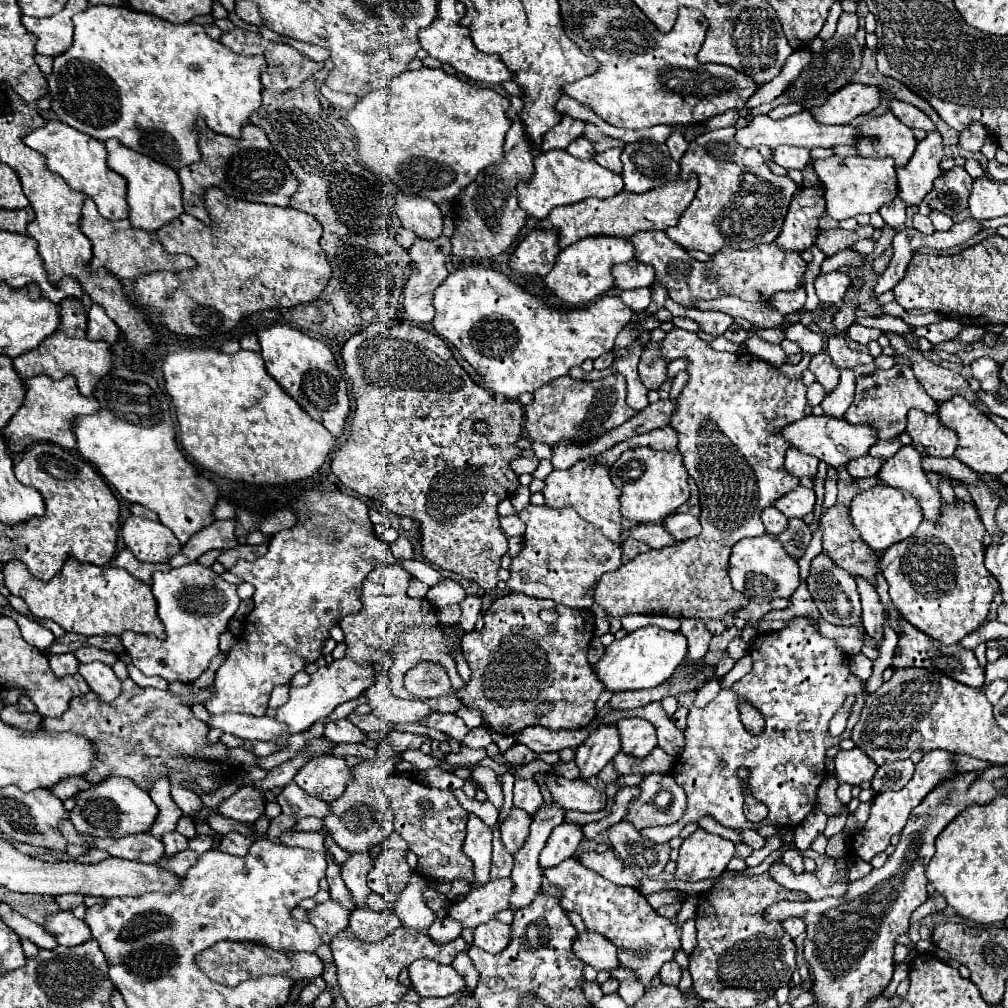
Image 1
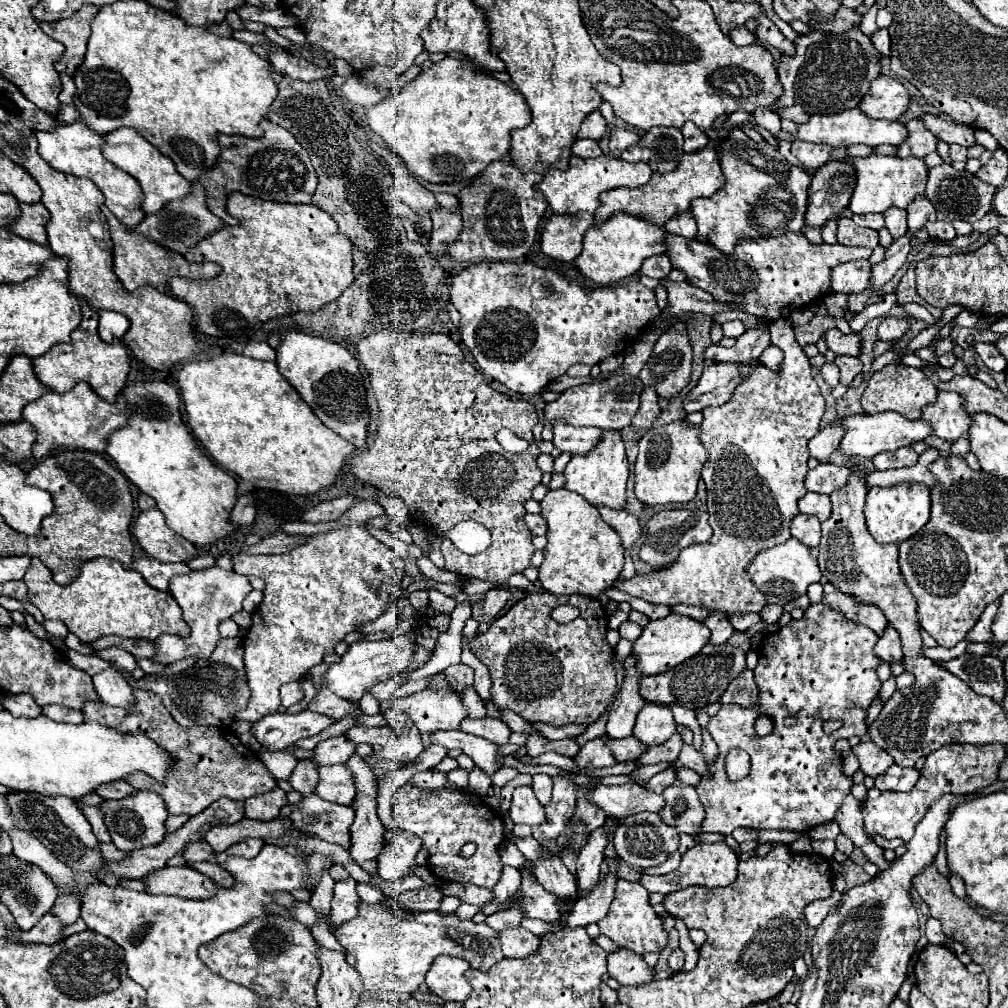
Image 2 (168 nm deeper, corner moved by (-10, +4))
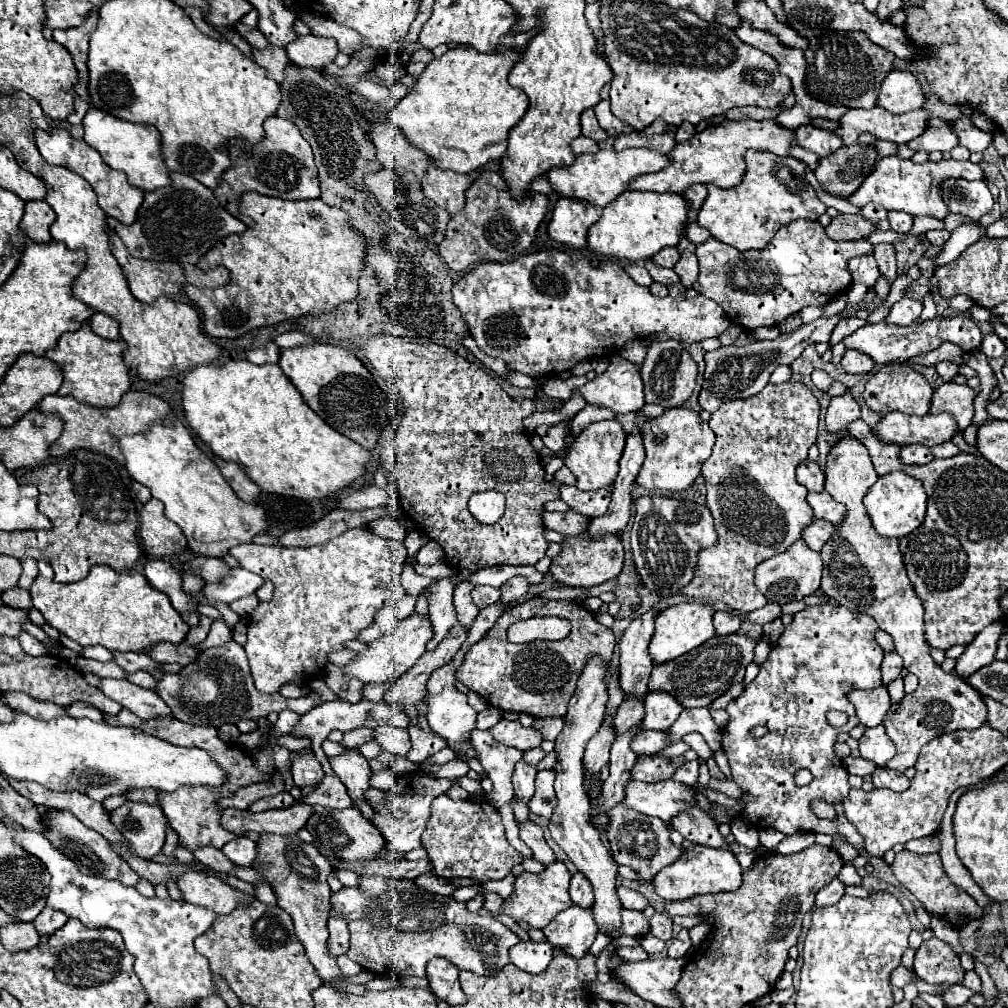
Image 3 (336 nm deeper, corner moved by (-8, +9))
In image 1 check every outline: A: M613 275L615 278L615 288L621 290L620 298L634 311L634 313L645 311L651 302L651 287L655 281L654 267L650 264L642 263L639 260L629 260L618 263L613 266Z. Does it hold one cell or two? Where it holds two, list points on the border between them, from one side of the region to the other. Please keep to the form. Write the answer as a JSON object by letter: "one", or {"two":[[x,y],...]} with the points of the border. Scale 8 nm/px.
{"A":{"two":[[650,287],[642,286],[621,291]]}}

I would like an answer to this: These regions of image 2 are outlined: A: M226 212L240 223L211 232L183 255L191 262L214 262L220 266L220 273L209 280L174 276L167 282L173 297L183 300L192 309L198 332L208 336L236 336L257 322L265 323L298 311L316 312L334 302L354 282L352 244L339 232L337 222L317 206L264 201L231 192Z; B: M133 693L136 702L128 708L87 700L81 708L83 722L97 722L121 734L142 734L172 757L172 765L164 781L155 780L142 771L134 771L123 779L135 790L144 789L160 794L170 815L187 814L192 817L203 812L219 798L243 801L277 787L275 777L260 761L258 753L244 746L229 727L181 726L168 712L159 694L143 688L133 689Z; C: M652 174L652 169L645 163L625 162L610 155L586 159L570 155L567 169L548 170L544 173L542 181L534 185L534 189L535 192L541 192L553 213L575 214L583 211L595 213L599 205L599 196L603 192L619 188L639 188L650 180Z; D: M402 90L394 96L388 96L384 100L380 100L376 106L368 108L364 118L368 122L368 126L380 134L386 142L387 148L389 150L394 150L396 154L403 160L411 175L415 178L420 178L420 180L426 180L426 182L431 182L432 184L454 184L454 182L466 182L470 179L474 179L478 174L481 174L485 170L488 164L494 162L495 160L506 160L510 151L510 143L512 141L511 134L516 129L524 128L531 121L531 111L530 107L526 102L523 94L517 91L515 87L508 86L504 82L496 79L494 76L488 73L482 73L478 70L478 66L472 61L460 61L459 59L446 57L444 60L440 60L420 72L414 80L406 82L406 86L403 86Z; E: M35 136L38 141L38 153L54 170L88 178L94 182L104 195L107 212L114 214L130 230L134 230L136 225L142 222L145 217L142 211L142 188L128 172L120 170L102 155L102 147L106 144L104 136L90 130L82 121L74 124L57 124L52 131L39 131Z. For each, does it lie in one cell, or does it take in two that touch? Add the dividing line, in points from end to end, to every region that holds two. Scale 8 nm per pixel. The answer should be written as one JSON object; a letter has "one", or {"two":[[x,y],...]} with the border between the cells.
{"A":"one","B":"one","C":"one","D":"one","E":"one"}

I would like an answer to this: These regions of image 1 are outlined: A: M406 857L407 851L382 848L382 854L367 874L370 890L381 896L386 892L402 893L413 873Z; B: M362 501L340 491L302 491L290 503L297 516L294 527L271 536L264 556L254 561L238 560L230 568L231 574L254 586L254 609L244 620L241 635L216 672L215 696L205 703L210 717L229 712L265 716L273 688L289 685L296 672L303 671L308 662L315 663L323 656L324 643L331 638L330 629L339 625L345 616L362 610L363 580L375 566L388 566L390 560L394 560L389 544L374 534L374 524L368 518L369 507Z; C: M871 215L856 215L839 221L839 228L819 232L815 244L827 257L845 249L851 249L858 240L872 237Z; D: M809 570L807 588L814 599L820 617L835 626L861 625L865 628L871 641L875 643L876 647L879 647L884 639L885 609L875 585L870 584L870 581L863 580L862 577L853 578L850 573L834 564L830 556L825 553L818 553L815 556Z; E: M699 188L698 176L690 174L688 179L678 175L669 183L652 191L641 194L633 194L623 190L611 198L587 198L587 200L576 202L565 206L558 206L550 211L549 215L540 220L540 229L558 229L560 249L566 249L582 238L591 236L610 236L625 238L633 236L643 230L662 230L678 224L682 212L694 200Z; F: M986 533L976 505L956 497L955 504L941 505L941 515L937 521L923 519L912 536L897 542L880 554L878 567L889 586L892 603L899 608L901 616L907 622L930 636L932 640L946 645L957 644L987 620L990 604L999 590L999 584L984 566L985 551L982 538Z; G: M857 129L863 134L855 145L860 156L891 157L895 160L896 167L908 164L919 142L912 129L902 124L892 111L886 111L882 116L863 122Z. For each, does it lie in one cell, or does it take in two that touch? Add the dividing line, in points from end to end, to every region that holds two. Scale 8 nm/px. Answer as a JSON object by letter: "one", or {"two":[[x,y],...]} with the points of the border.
{"A":"one","B":"one","C":{"two":[[869,224],[854,229],[839,227]]},"D":{"two":[[856,579],[856,588],[861,605],[861,624]]},"E":"one","F":"one","G":"one"}

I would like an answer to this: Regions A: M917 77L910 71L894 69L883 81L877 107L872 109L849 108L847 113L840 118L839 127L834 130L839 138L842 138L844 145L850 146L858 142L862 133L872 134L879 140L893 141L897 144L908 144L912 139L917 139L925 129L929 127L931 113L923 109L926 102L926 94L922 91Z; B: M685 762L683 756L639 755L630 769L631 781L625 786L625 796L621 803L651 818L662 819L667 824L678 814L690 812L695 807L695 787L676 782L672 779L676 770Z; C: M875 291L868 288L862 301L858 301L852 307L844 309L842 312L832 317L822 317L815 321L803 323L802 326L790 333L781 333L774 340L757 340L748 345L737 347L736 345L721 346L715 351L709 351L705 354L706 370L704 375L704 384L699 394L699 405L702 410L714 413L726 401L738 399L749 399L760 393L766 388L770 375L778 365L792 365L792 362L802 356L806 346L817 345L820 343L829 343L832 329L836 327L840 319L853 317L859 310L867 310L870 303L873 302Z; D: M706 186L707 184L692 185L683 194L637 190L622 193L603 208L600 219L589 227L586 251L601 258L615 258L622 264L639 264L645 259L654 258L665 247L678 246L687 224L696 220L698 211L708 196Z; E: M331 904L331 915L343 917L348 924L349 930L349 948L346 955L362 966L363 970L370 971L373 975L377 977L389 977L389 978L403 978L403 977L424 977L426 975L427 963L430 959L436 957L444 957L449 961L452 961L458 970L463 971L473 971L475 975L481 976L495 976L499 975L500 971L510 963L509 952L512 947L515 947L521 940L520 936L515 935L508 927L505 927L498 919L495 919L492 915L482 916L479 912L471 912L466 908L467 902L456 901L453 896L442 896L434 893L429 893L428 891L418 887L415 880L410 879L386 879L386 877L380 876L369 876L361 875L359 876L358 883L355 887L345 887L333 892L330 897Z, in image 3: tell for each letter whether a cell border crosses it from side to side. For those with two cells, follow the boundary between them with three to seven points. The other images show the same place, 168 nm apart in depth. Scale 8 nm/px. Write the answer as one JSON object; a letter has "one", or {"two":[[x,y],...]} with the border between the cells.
{"A":{"two":[[877,106],[879,105],[883,109],[895,114],[907,112],[915,108],[922,108]]},"B":{"two":[[671,778],[657,781],[631,780]]},"C":"one","D":{"two":[[683,194],[683,198],[688,206],[689,222]]},"E":"one"}

